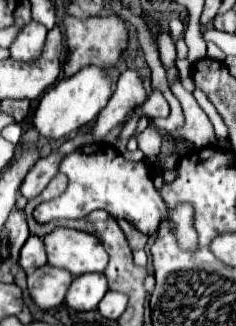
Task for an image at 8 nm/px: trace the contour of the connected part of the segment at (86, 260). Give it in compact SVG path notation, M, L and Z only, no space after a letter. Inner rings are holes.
M55 227L43 237L43 243L49 257L49 265L67 269L71 275L103 271L109 261L97 237L85 231Z

